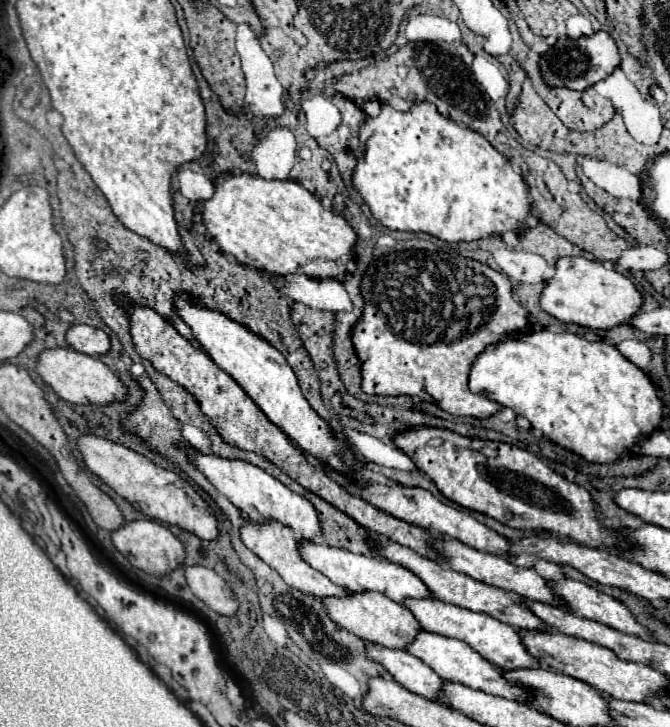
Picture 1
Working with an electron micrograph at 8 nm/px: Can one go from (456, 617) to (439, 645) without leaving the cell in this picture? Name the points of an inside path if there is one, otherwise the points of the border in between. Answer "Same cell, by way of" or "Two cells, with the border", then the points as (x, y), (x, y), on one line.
Two cells, with the border (421, 629), (460, 640), (460, 642), (468, 644), (472, 650), (478, 652), (480, 656), (486, 658), (488, 662), (492, 662), (492, 664), (501, 669)

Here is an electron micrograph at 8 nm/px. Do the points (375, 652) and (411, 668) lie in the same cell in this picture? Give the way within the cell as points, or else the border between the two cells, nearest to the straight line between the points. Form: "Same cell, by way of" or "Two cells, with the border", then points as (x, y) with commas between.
Same cell, by way of (409, 670)

